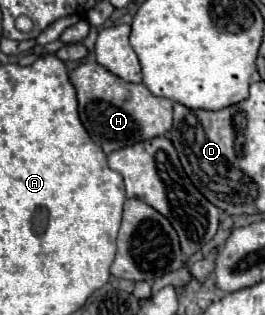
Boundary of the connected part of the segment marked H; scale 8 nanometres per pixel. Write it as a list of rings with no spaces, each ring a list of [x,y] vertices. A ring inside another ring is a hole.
[[[98,62],[80,64],[70,80],[78,92],[78,112],[90,138],[106,152],[114,152],[136,142],[164,136],[172,128],[172,100],[154,96],[144,84],[126,82],[108,72]]]

